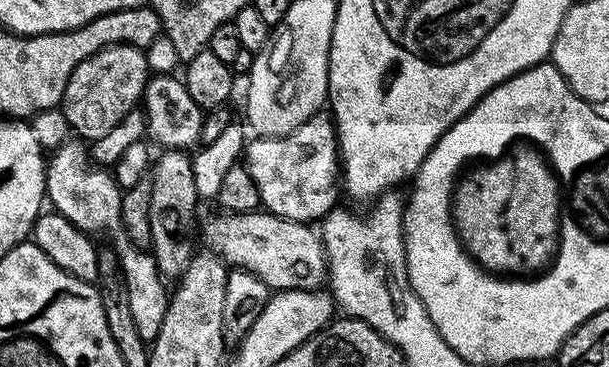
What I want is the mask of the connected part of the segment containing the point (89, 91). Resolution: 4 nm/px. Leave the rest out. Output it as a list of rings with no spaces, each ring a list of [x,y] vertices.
[[[108,46],[95,56],[83,60],[75,72],[71,72],[71,80],[67,80],[67,92],[63,99],[63,109],[69,129],[74,135],[85,140],[92,140],[99,136],[107,136],[111,128],[115,128],[113,108],[115,106],[133,106],[123,100],[142,101],[142,94],[146,82],[151,77],[148,62],[145,59],[145,50],[140,46]]]

